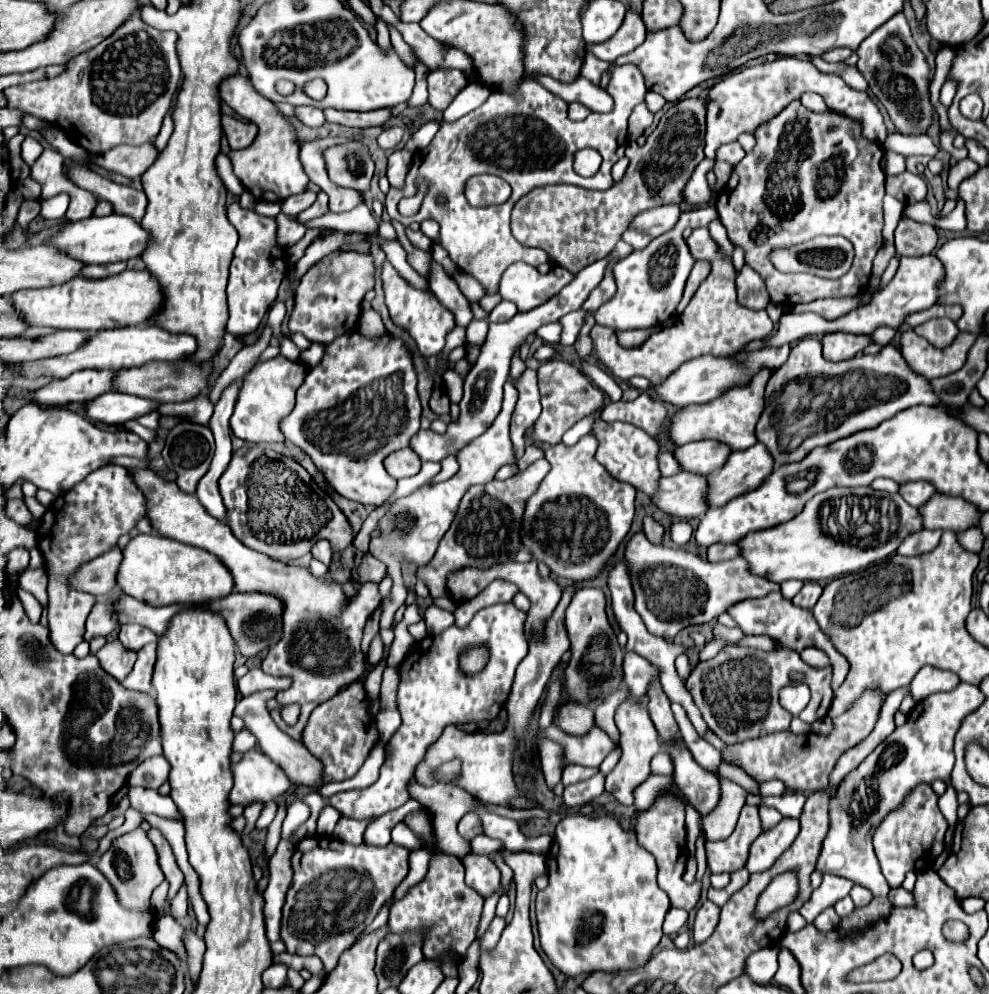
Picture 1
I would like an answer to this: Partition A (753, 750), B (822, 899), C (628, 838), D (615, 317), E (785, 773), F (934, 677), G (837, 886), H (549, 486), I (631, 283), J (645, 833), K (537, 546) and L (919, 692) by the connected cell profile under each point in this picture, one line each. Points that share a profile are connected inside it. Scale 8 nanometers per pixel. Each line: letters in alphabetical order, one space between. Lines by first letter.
A E
B G
C
D I
F L
H K
J

